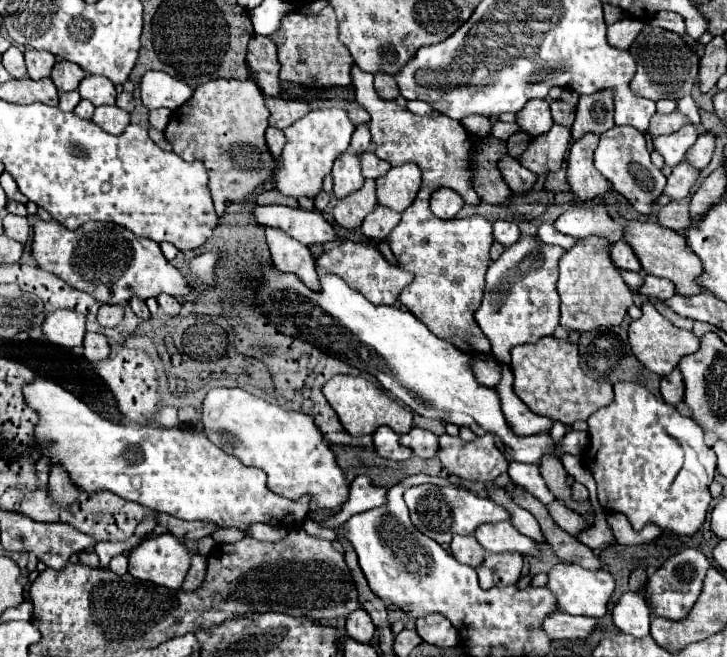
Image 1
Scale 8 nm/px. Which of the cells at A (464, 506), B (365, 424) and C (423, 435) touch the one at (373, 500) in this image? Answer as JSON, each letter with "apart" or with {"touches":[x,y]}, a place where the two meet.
{"A":"apart","B":"apart","C":"apart"}

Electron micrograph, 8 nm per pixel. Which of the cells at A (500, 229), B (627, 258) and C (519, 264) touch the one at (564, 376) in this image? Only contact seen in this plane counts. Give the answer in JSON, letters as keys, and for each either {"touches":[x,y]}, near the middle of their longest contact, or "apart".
{"A":"apart","B":"apart","C":{"touches":[525,343]}}

